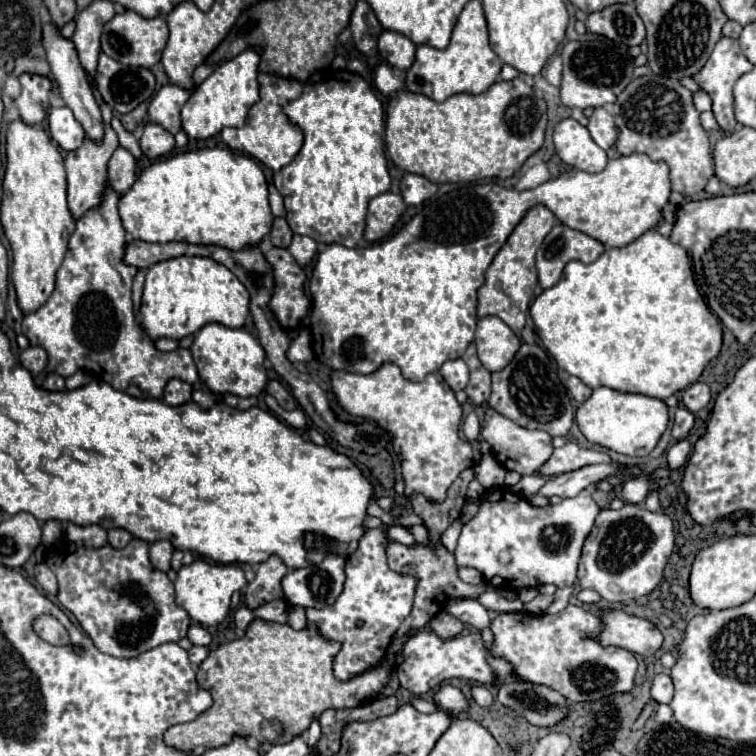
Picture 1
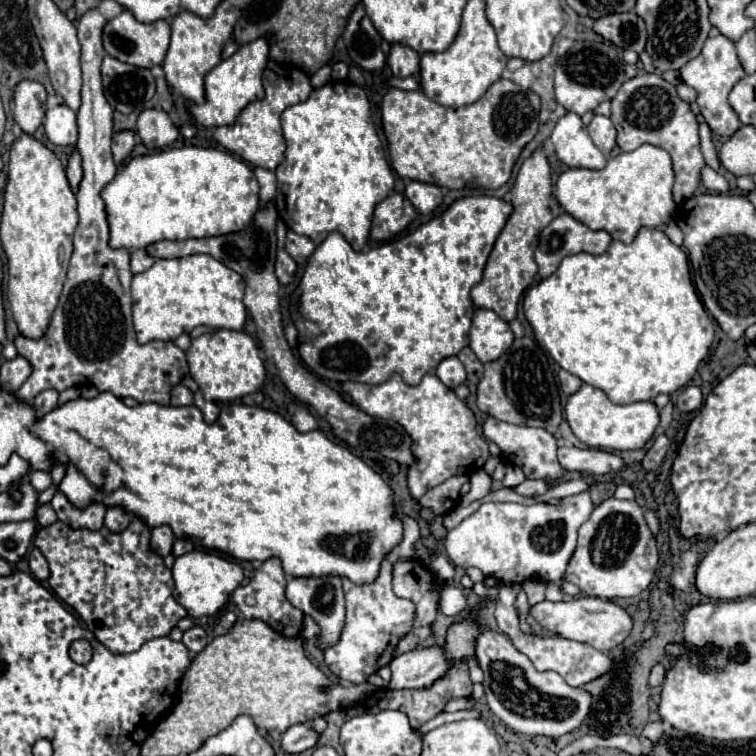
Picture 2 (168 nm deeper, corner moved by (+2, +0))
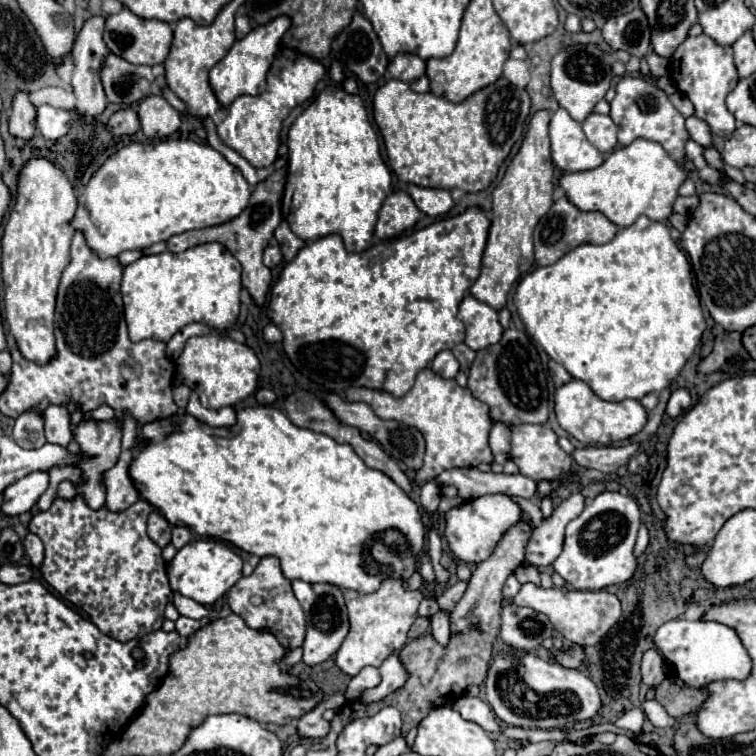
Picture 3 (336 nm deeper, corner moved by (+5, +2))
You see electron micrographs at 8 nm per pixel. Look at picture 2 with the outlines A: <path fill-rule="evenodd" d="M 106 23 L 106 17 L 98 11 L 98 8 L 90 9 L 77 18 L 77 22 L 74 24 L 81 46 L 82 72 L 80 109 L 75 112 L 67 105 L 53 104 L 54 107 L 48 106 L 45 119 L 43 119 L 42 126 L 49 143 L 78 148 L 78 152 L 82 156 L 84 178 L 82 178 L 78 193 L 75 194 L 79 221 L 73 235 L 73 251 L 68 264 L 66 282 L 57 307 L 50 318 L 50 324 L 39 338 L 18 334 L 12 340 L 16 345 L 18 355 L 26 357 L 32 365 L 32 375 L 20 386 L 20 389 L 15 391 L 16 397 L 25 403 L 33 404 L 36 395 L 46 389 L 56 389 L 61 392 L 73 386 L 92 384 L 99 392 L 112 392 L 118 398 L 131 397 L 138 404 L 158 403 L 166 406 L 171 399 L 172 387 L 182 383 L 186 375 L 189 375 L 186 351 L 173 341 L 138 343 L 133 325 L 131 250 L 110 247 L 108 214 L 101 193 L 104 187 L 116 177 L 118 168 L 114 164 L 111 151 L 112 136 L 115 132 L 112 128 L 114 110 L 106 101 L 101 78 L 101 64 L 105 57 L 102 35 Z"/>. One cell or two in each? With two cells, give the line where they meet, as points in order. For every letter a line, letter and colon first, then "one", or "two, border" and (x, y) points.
A: two, border (77, 112), (78, 136), (75, 146)

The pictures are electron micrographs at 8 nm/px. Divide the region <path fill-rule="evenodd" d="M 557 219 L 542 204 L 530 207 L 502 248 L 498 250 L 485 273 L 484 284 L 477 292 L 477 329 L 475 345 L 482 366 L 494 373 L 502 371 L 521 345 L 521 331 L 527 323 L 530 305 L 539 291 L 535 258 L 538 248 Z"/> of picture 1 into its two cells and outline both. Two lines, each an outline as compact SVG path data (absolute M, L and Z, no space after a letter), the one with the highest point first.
M536 204L526 211L506 243L492 259L485 273L484 284L478 288L477 317L479 319L489 316L499 317L516 333L516 336L521 336L521 331L527 323L530 305L539 291L536 252L556 223L554 213L542 204Z
M489 316L477 321L475 345L482 366L494 373L502 371L513 359L521 338L499 317Z

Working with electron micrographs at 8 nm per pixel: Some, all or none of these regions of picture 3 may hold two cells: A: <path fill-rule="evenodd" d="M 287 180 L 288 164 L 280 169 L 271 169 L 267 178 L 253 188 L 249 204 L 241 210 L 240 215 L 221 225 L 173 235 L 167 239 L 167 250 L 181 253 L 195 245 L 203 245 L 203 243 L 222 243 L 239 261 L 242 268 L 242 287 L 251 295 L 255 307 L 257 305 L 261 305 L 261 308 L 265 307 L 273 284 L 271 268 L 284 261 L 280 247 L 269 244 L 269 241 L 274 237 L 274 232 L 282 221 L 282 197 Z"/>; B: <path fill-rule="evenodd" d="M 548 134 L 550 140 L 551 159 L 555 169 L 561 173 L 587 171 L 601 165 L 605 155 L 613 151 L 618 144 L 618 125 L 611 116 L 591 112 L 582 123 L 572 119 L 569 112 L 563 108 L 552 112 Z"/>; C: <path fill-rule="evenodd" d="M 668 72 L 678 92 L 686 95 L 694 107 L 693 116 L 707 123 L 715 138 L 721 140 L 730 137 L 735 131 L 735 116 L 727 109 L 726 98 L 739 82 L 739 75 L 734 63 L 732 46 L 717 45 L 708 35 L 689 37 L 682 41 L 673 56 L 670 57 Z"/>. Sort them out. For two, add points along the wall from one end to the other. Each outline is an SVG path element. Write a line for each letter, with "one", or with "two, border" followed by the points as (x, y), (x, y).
A: two, border (270, 244), (262, 252), (262, 261), (270, 269)
B: two, border (582, 123), (581, 128), (586, 138), (604, 155)
C: one

